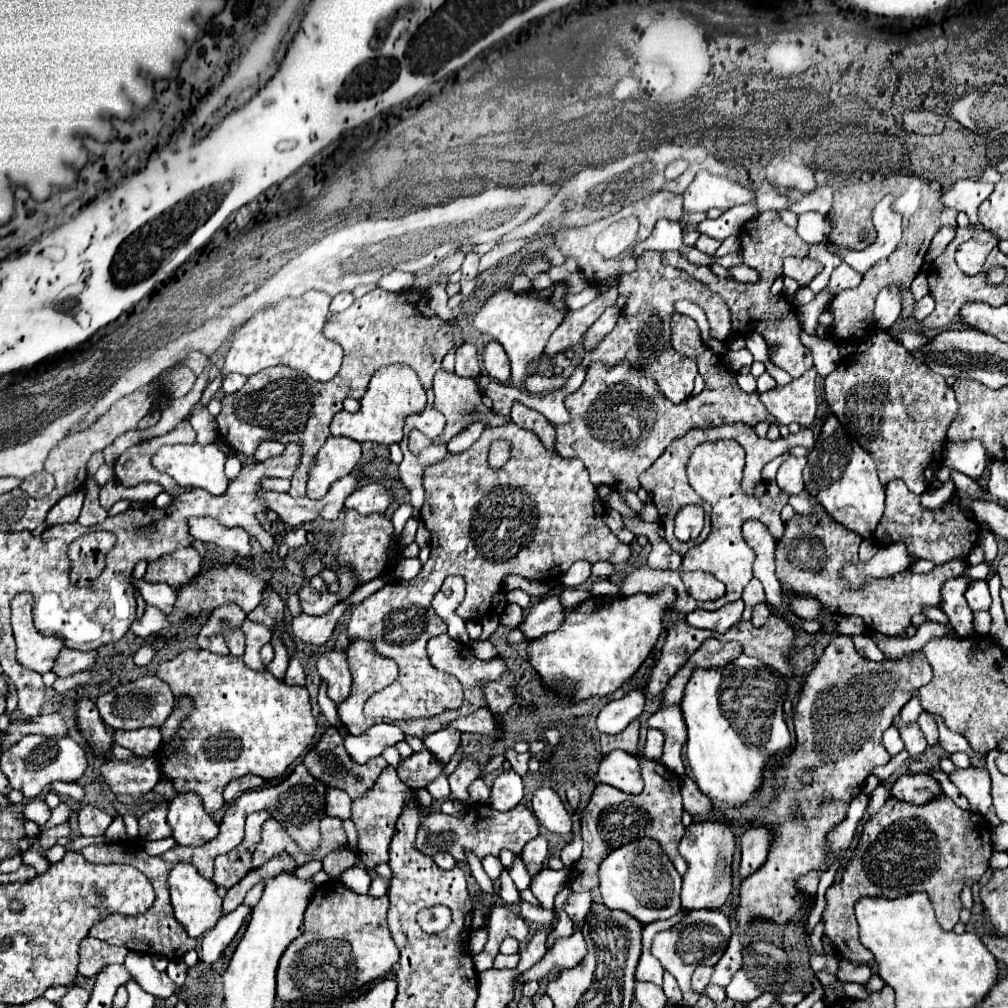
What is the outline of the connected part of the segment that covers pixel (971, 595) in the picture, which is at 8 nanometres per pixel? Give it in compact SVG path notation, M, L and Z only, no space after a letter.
M972 580L970 588L966 588L966 602L968 606L976 612L976 610L988 610L990 608L990 592L988 592L988 584L986 580Z

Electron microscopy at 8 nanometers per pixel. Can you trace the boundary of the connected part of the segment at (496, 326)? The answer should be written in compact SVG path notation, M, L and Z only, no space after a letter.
M556 282L544 290L526 290L526 292L512 292L512 290L498 290L494 298L490 298L474 318L474 328L498 340L506 350L512 366L512 384L522 386L526 380L526 368L534 356L540 356L550 334L562 324L568 308L566 308L566 286Z

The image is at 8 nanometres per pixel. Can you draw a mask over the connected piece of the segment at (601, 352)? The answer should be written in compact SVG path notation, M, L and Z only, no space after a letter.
M644 252L638 258L638 268L630 276L622 276L618 282L620 294L628 294L628 302L620 312L616 328L598 344L594 352L586 352L582 364L590 366L592 362L600 360L604 364L616 364L618 360L628 360L630 364L638 364L638 368L646 370L660 386L664 396L672 402L686 400L694 390L694 378L696 378L696 362L678 356L674 348L670 346L670 318L674 314L674 300L676 298L688 298L690 302L698 304L710 322L710 334L726 342L732 334L730 328L730 312L726 302L708 290L702 282L694 280L682 270L676 270L672 266L662 264L660 252Z

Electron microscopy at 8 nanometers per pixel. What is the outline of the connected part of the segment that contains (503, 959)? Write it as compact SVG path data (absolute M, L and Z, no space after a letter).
M498 954L496 960L493 962L493 968L501 969L514 969L519 962L519 954L504 955Z

